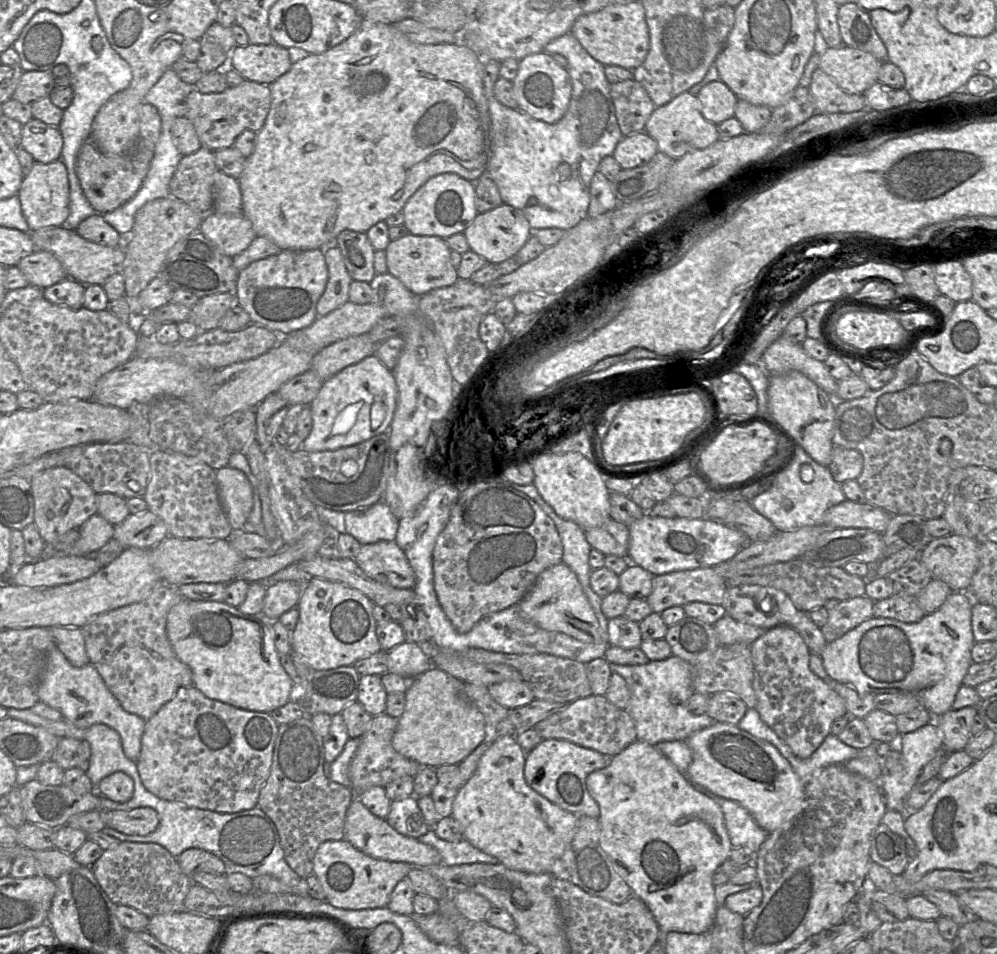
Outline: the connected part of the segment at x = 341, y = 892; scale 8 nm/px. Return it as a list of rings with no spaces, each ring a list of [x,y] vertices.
[[[347,840],[325,841],[314,856],[313,874],[325,893],[325,900],[341,909],[362,910],[387,907],[391,894],[408,873],[419,867],[404,862],[390,862],[368,856]]]

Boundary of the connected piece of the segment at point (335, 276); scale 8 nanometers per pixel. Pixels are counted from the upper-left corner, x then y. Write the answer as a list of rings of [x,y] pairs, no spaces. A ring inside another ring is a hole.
[[[329,245],[324,249],[324,258],[328,270],[325,290],[316,305],[318,316],[325,316],[348,301],[348,291],[353,280],[346,269],[338,247]]]

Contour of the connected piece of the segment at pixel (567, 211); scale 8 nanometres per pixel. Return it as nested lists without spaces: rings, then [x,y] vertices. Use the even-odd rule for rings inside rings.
[[[571,33],[562,35],[545,47],[549,54],[566,57],[566,68],[572,83],[572,93],[565,115],[556,123],[549,124],[534,119],[519,109],[500,103],[492,91],[487,99],[491,120],[491,156],[487,163],[487,174],[496,183],[502,203],[519,210],[534,229],[560,228],[569,230],[588,217],[590,182],[598,171],[601,160],[611,156],[616,145],[624,137],[615,114],[610,95],[611,83],[605,76],[605,66],[595,60]]]

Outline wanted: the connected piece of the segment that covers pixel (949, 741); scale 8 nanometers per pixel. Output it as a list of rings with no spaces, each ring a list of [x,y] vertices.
[[[977,707],[950,709],[936,719],[943,732],[943,746],[949,752],[963,750],[971,738],[970,729],[974,718],[978,715]]]

